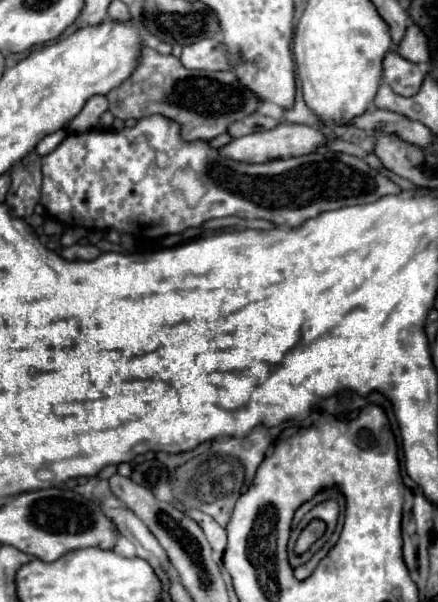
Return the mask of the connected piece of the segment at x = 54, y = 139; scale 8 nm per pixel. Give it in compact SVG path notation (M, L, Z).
M56 131L56 133L50 133L50 135L46 135L38 145L36 145L36 153L38 155L48 155L50 151L54 151L60 143L62 143L62 139L66 137L66 131Z

